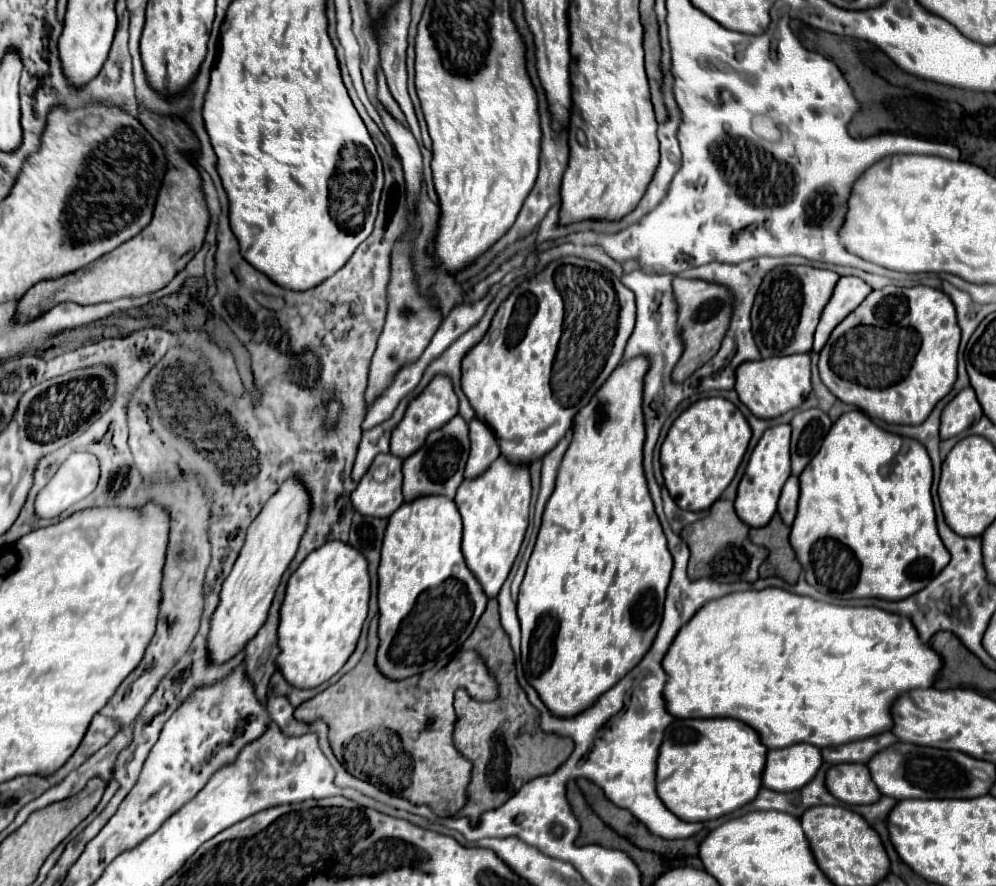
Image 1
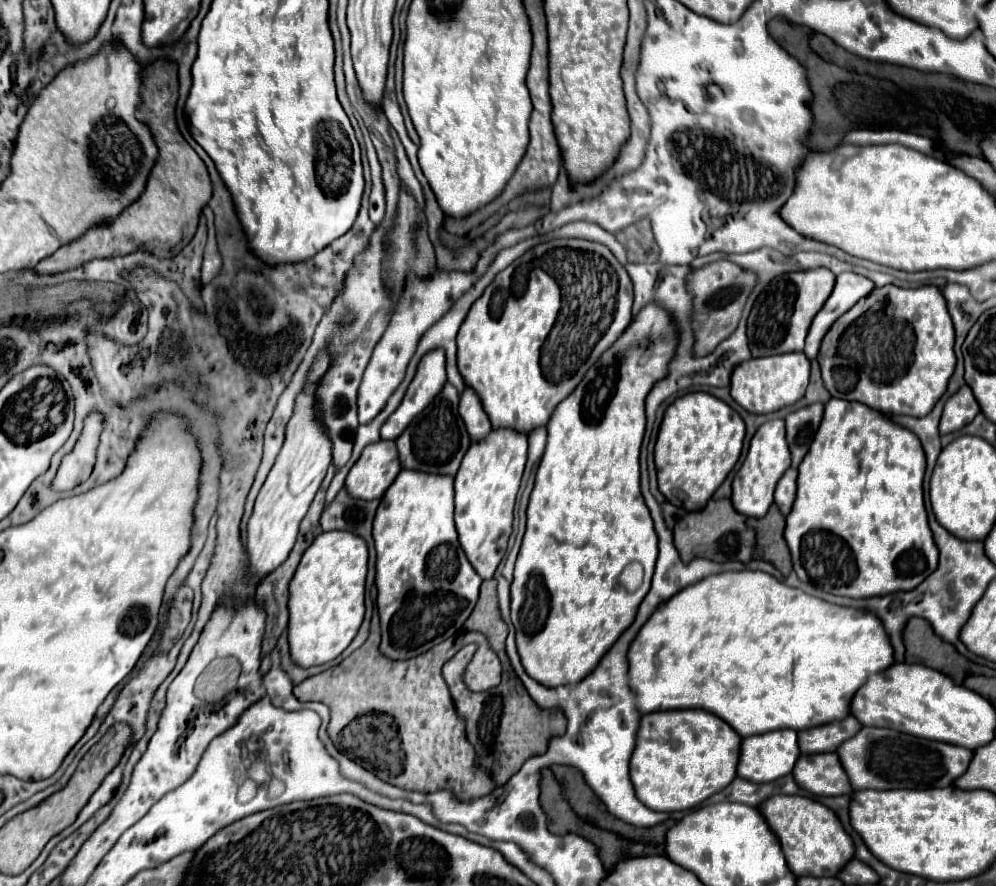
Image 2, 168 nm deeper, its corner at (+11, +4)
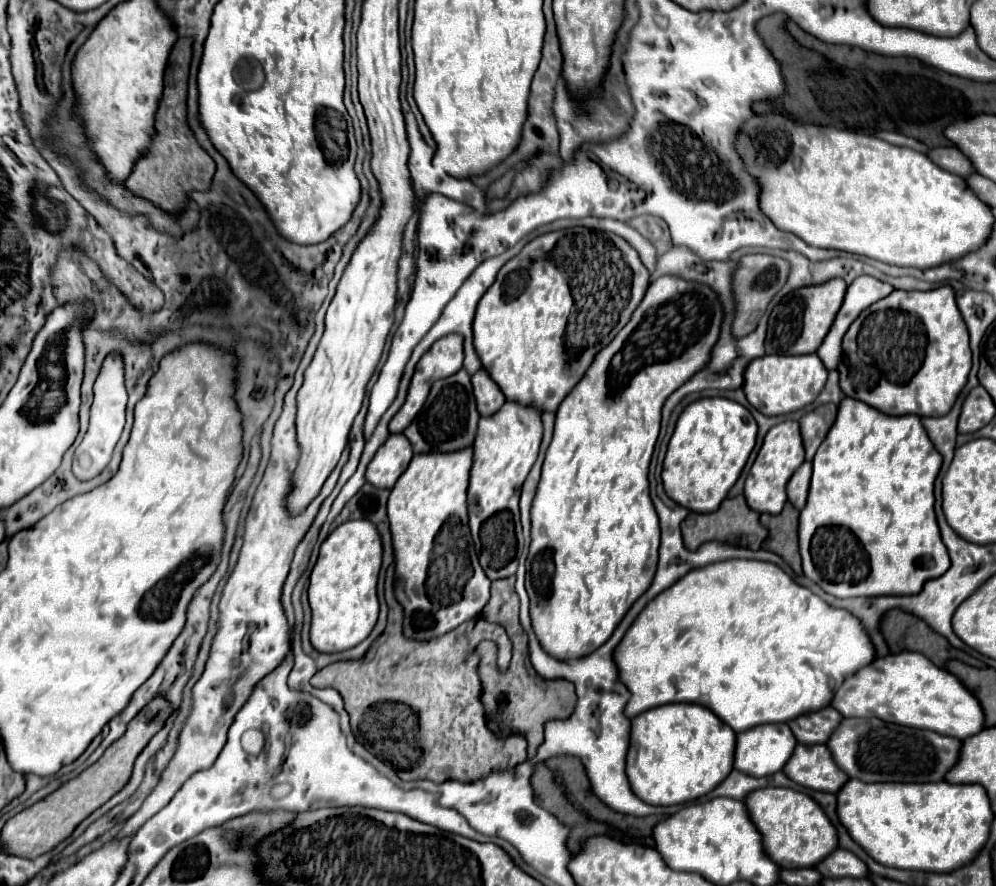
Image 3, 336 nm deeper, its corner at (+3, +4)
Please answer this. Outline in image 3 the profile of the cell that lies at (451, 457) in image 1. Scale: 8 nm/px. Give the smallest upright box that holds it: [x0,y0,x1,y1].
[403,369,481,453]

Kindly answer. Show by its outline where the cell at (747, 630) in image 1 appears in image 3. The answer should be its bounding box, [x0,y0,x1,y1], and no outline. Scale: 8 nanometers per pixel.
[613,559,875,731]

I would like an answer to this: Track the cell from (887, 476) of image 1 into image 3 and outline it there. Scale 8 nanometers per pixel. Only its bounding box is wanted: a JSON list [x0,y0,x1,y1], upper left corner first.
[799,397,949,597]

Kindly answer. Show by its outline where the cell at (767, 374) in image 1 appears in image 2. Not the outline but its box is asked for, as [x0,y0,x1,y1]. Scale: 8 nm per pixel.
[731,353,809,413]

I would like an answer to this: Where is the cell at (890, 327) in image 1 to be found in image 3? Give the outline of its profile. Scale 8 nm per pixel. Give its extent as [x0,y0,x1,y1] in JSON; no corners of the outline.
[839,285,971,417]

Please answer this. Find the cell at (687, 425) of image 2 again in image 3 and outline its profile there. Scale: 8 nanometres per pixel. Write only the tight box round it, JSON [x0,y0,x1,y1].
[663,397,757,513]

